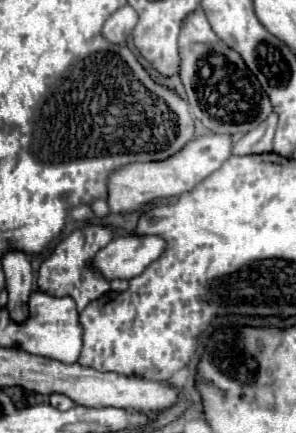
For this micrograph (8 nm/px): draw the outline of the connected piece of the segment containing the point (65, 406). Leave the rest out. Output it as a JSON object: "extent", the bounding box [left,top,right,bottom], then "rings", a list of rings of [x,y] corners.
{"extent":[50,394,76,410],"rings":[[[52,394],[52,396],[50,396],[50,404],[52,404],[54,408],[58,408],[58,410],[70,410],[70,408],[76,406],[68,396],[62,396],[62,394]]]}

